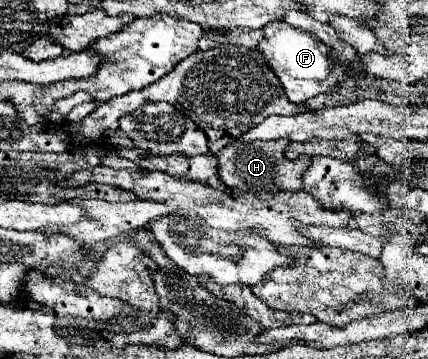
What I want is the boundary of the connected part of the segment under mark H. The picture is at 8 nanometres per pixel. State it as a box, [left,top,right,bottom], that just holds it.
[217,139,309,191]

